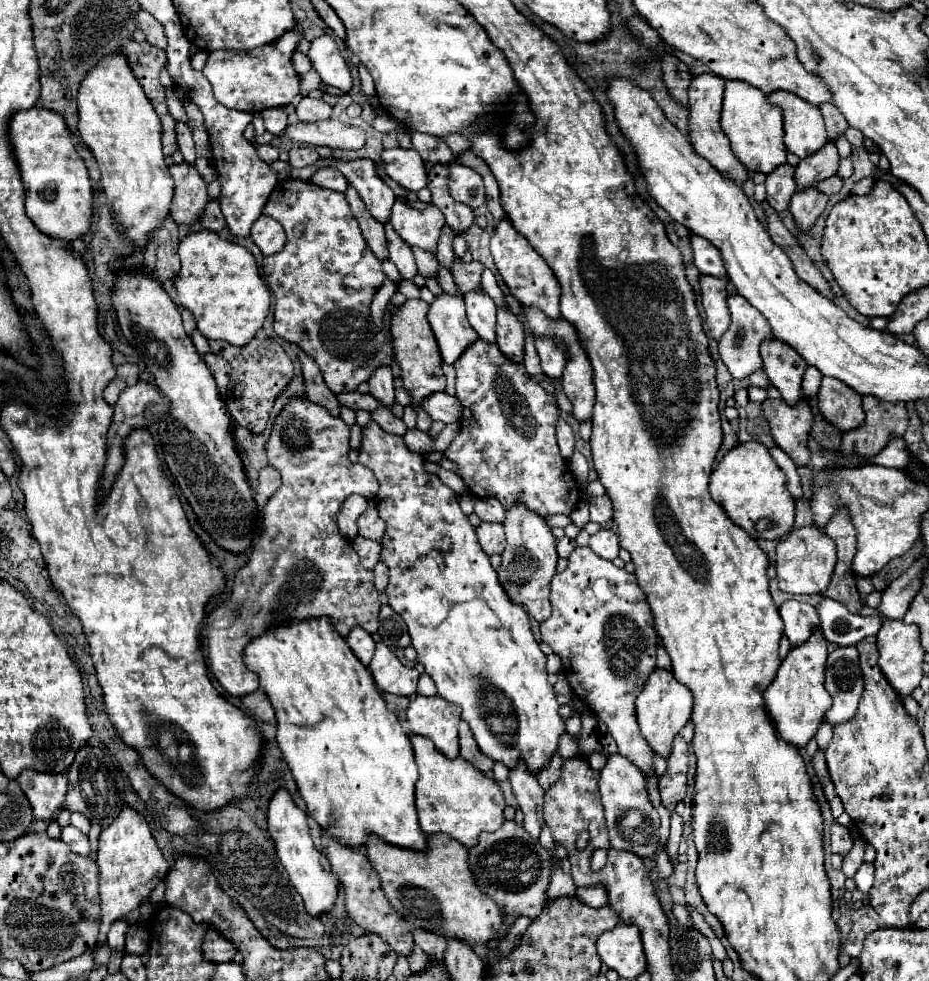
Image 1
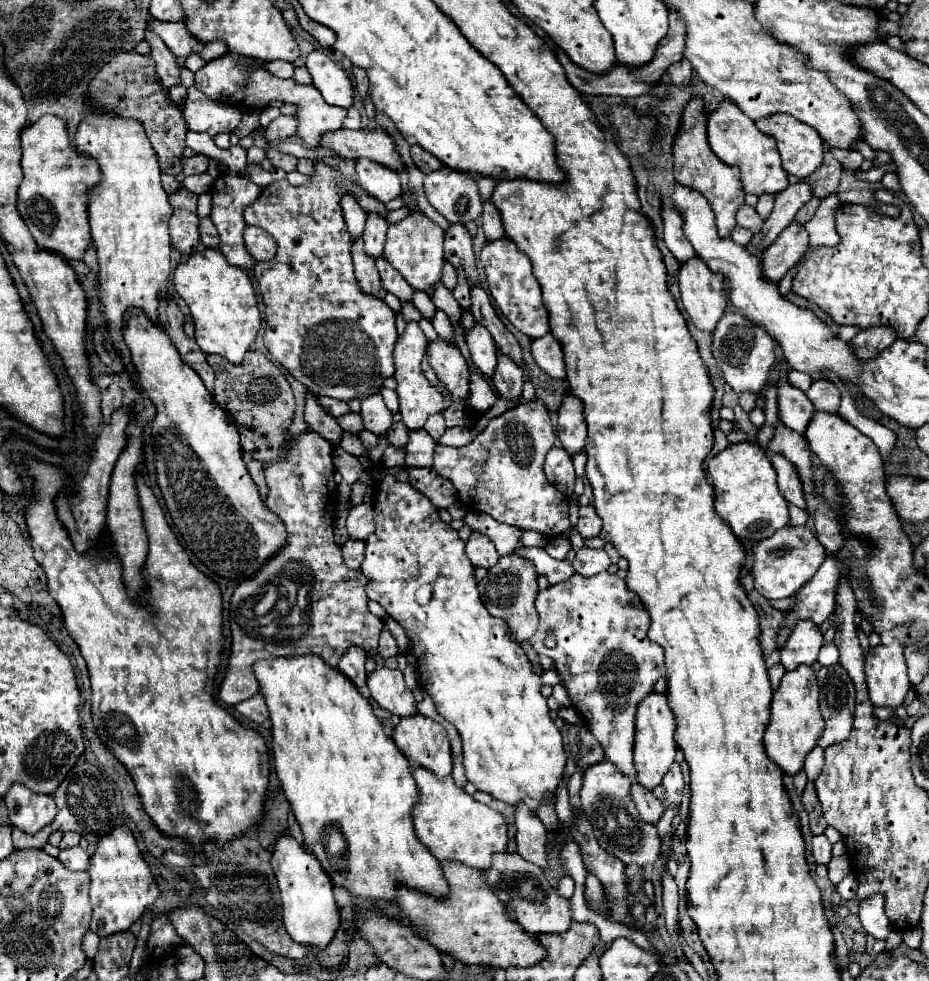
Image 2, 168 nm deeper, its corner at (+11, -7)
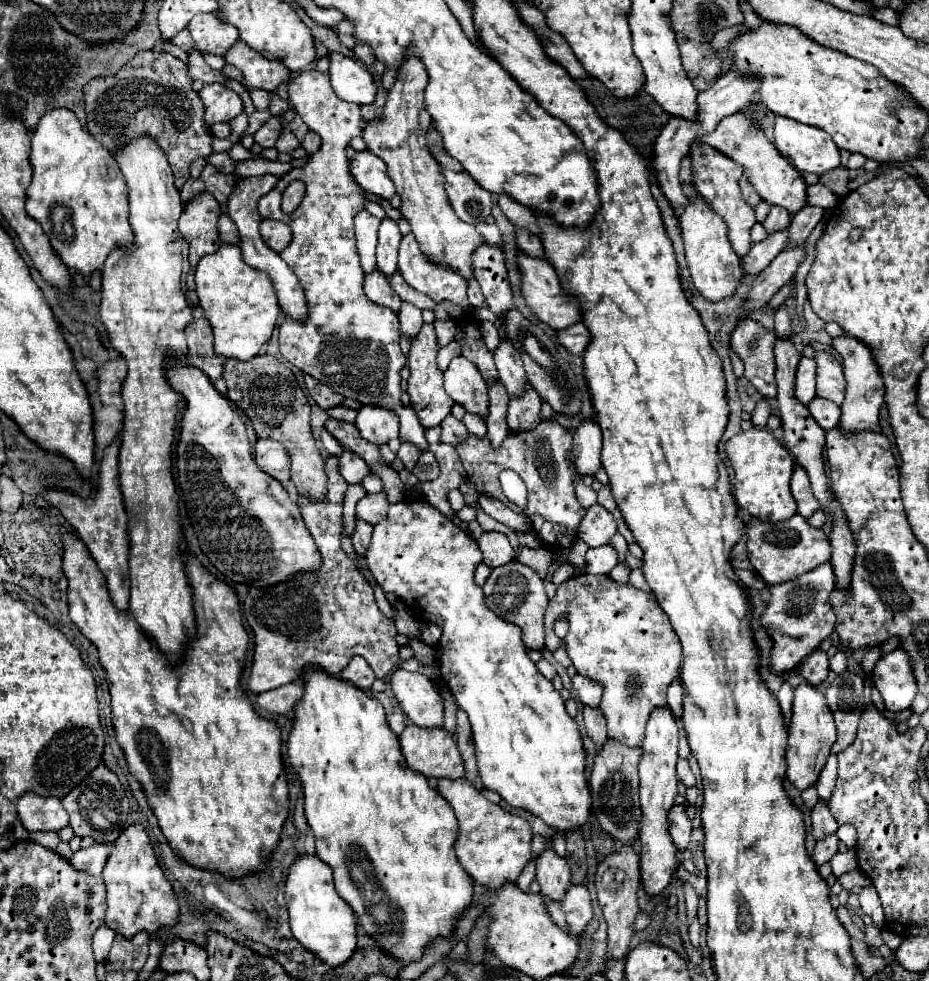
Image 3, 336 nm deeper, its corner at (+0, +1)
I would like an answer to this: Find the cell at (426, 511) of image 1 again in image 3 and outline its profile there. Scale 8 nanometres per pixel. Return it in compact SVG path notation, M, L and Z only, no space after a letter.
M402 500L390 504L386 520L374 526L366 562L382 590L402 600L416 620L442 628L436 664L456 704L470 718L478 774L484 788L498 792L508 804L542 818L550 828L566 832L582 826L590 816L592 798L584 776L586 760L578 724L564 710L564 700L554 684L544 678L528 658L528 650L522 644L522 630L486 608L484 592L474 582L474 570L482 562L476 540L428 500Z

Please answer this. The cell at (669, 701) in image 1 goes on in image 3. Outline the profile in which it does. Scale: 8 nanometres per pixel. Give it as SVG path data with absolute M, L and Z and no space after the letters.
M668 706L662 708L654 708L654 714L650 714L648 724L646 724L646 738L642 742L642 760L640 760L640 806L642 806L642 824L640 824L640 842L642 842L642 852L640 852L640 870L642 870L642 882L648 894L658 894L666 888L666 884L670 882L670 878L676 872L678 860L676 860L676 846L668 834L668 820L666 820L666 812L674 806L674 796L678 794L678 780L676 780L676 762L678 762L678 738L680 738L680 730L678 730L678 720L674 716L674 712Z

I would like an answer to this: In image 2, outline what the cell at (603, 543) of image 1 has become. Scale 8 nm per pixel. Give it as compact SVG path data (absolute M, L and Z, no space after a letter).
M587 546L581 548L573 560L573 568L581 576L593 576L599 572L605 572L609 566L611 566L611 560L605 550L593 550Z

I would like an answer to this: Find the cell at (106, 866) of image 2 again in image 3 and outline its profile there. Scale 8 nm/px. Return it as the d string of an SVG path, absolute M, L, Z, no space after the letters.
M142 824L128 826L112 844L112 852L106 860L102 880L108 892L108 912L106 926L126 938L140 930L154 934L158 928L174 926L178 918L178 900L166 880L162 868L158 866L154 848Z

